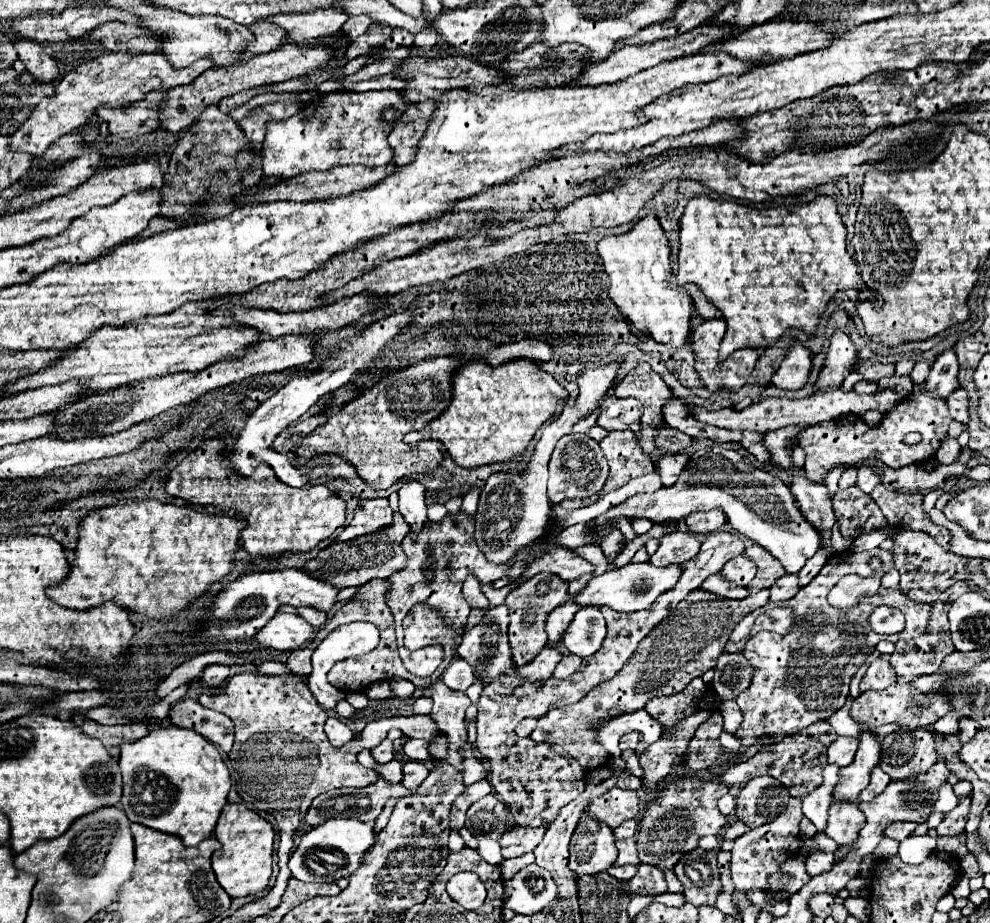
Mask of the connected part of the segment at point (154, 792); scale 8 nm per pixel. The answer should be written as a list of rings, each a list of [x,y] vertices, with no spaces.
[[[164,723],[140,741],[122,745],[120,769],[124,777],[122,807],[130,821],[176,835],[188,847],[212,835],[232,783],[220,753],[202,735]]]

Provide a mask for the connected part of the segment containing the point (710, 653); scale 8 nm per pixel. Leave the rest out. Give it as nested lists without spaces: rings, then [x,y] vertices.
[[[702,589],[692,591],[678,607],[676,615],[670,615],[660,625],[656,625],[638,645],[636,653],[628,659],[624,669],[616,673],[604,685],[598,685],[588,695],[584,695],[576,705],[560,707],[548,711],[538,719],[530,739],[537,743],[558,744],[570,755],[576,755],[582,769],[596,769],[608,763],[608,751],[596,741],[596,725],[604,719],[612,719],[624,713],[634,713],[644,709],[644,705],[652,697],[674,695],[682,691],[694,677],[702,677],[708,669],[716,667],[718,657],[724,653],[724,645],[728,643],[734,627],[754,609],[764,607],[768,603],[770,591],[762,589],[756,595],[734,601],[710,595]]]

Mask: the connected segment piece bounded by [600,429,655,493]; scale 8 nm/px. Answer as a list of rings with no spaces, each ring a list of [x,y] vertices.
[[[630,429],[608,433],[600,447],[604,447],[604,457],[610,465],[610,475],[602,493],[618,489],[633,478],[651,473],[655,468],[652,459],[644,455],[636,435]]]

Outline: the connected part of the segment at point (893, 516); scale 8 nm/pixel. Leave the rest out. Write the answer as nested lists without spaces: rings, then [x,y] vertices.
[[[876,485],[870,497],[878,503],[884,517],[890,525],[902,527],[902,529],[914,529],[924,531],[936,539],[938,545],[942,545],[946,551],[950,551],[950,531],[946,527],[940,527],[930,521],[928,513],[922,509],[922,495],[920,493],[900,493],[900,491],[888,491],[884,485]]]

